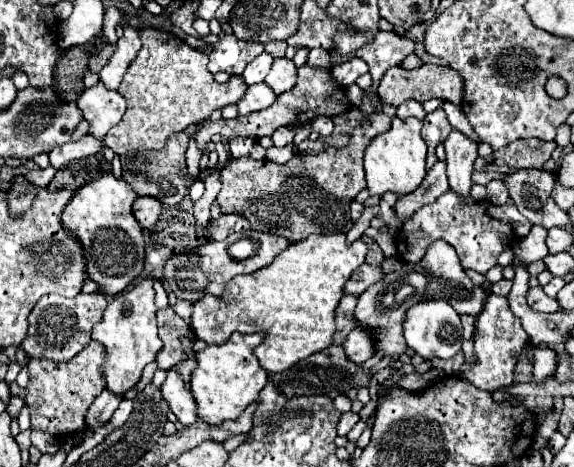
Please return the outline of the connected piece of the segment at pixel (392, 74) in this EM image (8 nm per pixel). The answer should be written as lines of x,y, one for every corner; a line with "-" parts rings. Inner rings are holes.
426,63
418,69
406,71
398,65
398,67
392,67
384,73
382,83
380,83
380,101
386,105
392,105
392,107
398,107
408,99
414,99
420,103
424,103
428,99
444,99
444,101
450,101
454,105
460,105
462,103
462,95
460,95
462,91
460,89
462,89
462,81
460,81
458,73
454,73
454,69
450,69
450,67

